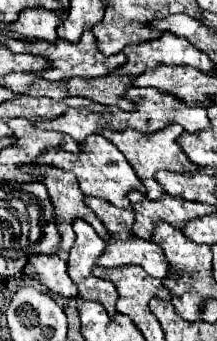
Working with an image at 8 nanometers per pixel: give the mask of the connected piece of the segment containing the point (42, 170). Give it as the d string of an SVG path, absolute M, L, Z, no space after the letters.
M36 164L24 166L24 170L38 176L38 180L48 188L48 196L54 206L54 222L58 224L58 234L60 234L58 250L68 252L70 246L74 244L72 240L74 218L86 220L102 240L108 240L104 224L94 216L94 212L90 212L90 208L86 208L86 204L82 204L84 194L78 188L74 176L70 176L70 172L62 172L60 168L50 168L50 166L36 166Z

